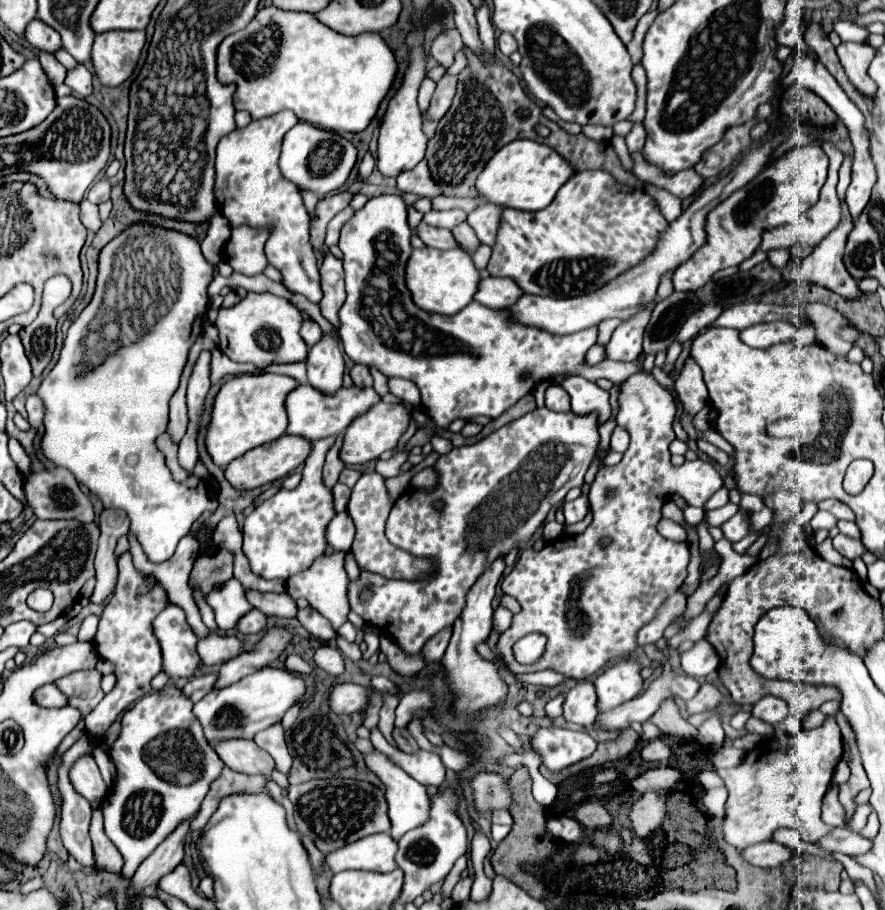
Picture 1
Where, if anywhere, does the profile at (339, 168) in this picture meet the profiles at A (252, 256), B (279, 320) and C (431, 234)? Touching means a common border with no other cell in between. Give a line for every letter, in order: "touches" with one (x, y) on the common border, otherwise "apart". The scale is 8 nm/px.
A: apart
B: apart
C: apart

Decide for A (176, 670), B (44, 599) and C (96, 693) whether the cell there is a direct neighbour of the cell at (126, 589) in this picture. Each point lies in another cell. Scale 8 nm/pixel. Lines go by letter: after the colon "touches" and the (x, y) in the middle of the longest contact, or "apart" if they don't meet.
A: touches (155, 634)
B: apart
C: touches (94, 707)

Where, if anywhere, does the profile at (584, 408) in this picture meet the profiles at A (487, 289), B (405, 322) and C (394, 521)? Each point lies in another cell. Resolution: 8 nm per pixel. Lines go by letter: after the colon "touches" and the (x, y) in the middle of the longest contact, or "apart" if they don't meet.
A: apart
B: touches (583, 377)
C: touches (586, 415)

